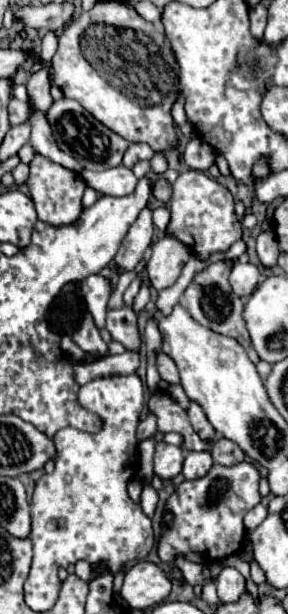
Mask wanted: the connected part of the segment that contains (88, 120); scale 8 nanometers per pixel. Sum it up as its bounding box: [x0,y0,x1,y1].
[47,98,129,170]

